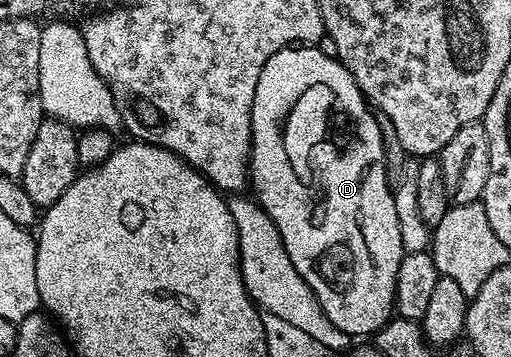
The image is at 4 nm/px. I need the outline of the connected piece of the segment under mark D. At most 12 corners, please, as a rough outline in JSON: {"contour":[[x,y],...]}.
{"contour":[[313,44],[275,52],[249,182],[351,336],[405,255],[382,123]]}

